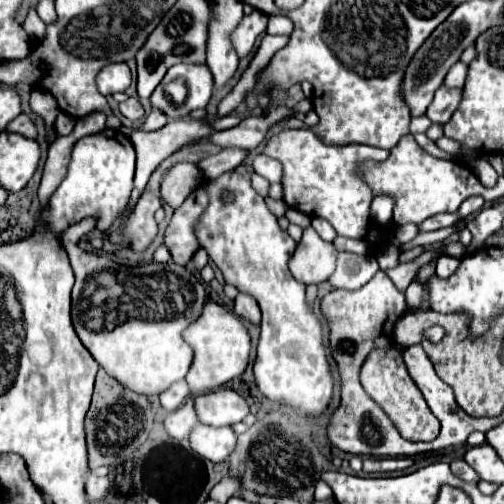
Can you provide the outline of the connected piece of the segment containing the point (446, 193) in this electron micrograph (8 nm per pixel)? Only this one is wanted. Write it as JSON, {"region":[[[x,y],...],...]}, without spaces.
{"region":[[[404,136],[398,142],[398,146],[390,150],[386,162],[362,164],[362,174],[366,176],[366,182],[370,184],[374,196],[380,194],[394,196],[396,204],[392,212],[392,226],[404,226],[410,222],[420,224],[434,214],[456,212],[460,204],[474,194],[486,198],[486,188],[482,188],[482,182],[466,164],[458,160],[434,158],[432,154],[418,146],[414,136]]]}

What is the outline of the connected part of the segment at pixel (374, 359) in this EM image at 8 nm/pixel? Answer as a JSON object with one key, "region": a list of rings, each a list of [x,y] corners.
{"region":[[[394,346],[390,350],[374,350],[368,360],[362,366],[362,374],[360,374],[360,382],[364,386],[364,390],[382,406],[382,410],[392,418],[392,422],[396,424],[398,432],[402,438],[406,440],[414,440],[414,442],[430,442],[438,436],[440,432],[440,422],[438,418],[434,418],[434,414],[430,412],[426,400],[422,398],[420,390],[416,388],[416,384],[412,382],[412,378],[406,372],[406,366],[400,358],[402,348]]]}

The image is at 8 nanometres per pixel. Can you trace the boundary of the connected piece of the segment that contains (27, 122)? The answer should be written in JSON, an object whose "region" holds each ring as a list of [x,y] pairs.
{"region":[[[20,114],[18,118],[14,118],[14,122],[10,122],[10,126],[6,126],[6,130],[18,132],[26,138],[36,138],[36,126],[32,124],[32,120],[26,114]]]}

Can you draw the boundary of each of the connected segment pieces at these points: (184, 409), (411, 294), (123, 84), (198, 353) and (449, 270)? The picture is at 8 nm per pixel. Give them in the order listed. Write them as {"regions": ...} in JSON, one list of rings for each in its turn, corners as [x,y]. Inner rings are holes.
{"regions":[[[[188,398],[178,410],[166,414],[164,418],[164,428],[172,438],[188,438],[190,430],[198,424],[196,410],[192,398]]],[[[414,278],[406,290],[406,300],[408,300],[408,312],[418,312],[418,306],[422,306],[422,294],[424,286],[422,280]]],[[[108,64],[104,66],[98,76],[96,76],[96,86],[100,90],[100,94],[108,96],[108,94],[116,94],[116,92],[124,92],[130,86],[130,68],[126,64]]],[[[206,302],[206,306],[202,308],[202,314],[194,324],[190,324],[182,332],[182,338],[194,350],[194,360],[186,374],[186,382],[192,394],[204,394],[204,392],[216,390],[222,384],[230,382],[232,378],[240,376],[248,366],[248,354],[250,354],[248,330],[240,322],[240,318],[236,318],[232,312],[224,310],[216,302]]],[[[441,256],[437,259],[436,263],[436,274],[440,278],[448,278],[451,276],[458,268],[460,264],[460,259],[450,257],[450,256]]]]}

